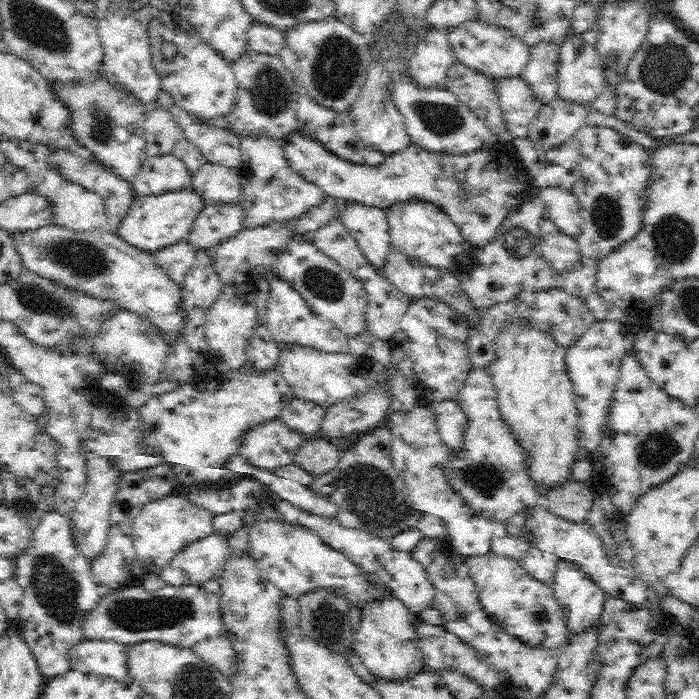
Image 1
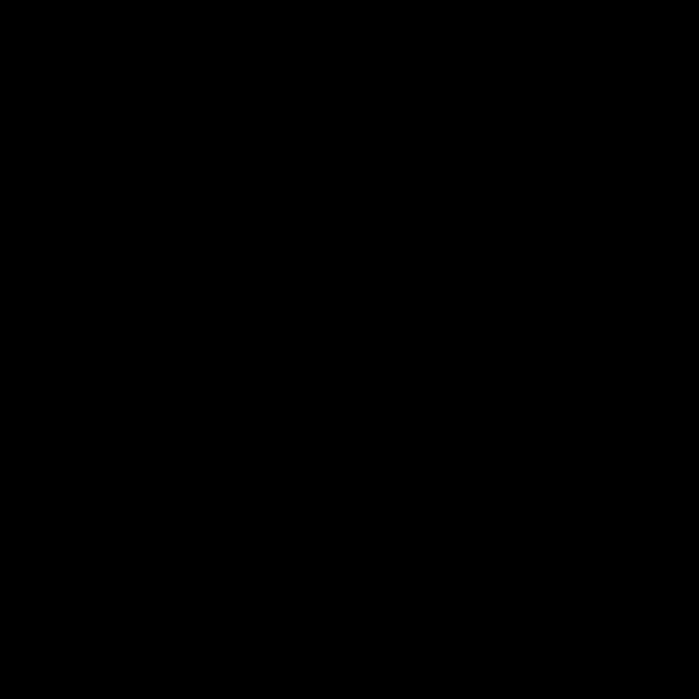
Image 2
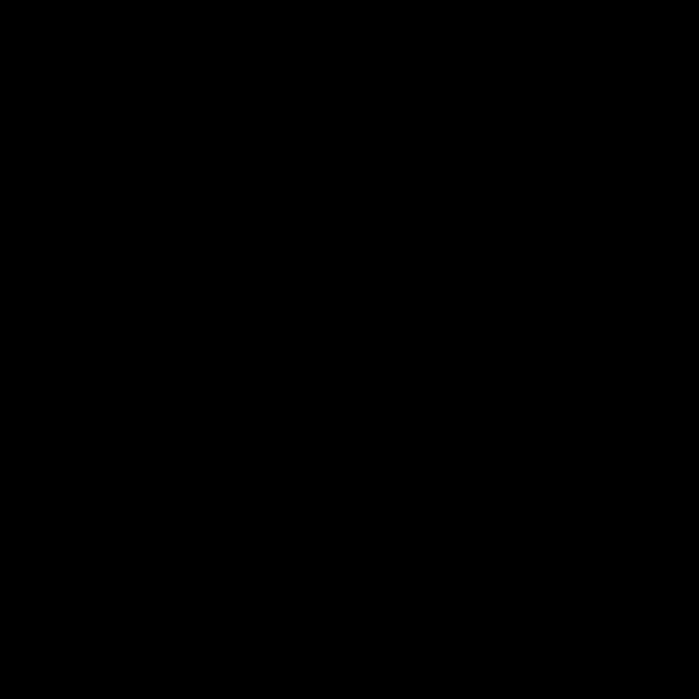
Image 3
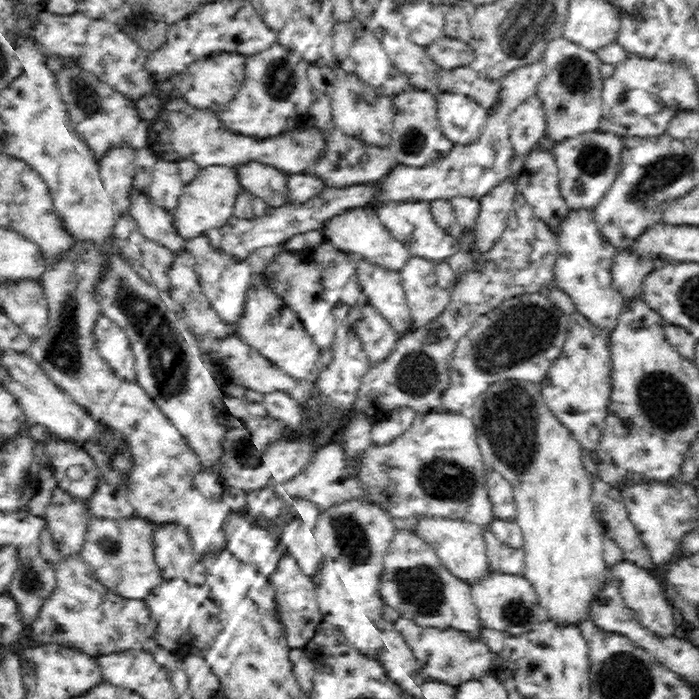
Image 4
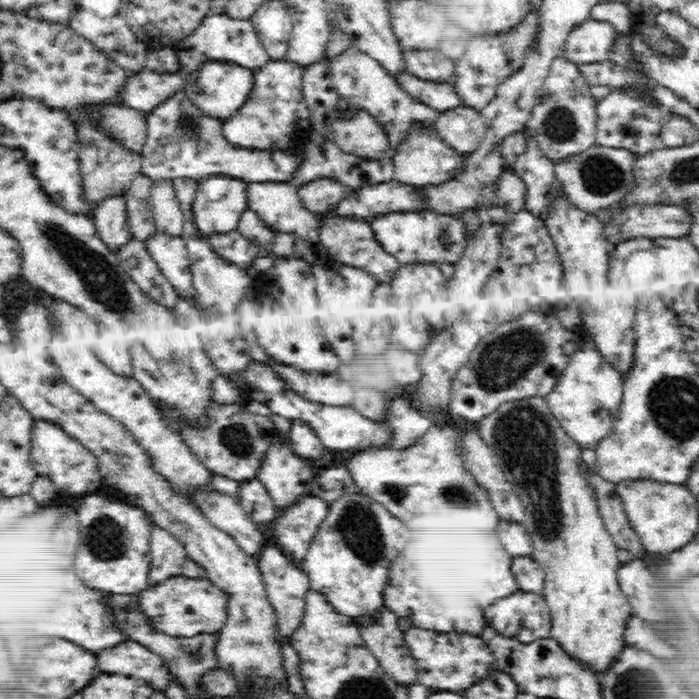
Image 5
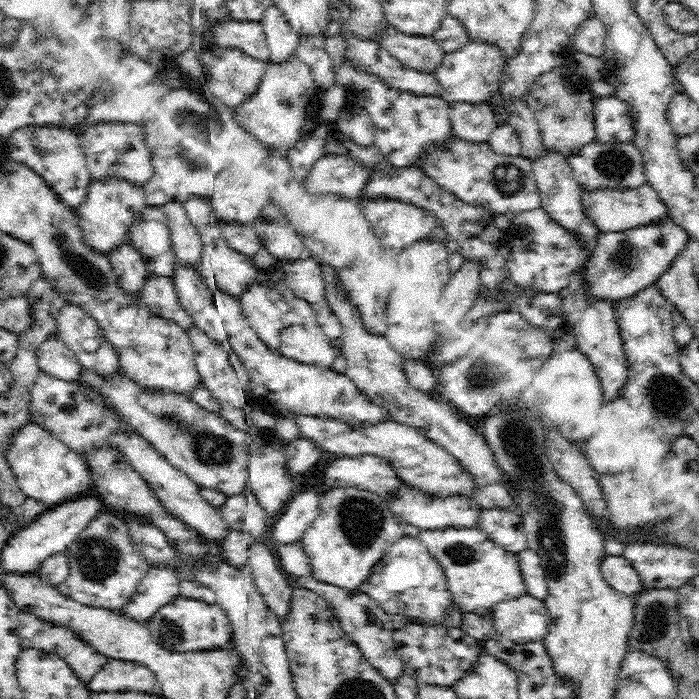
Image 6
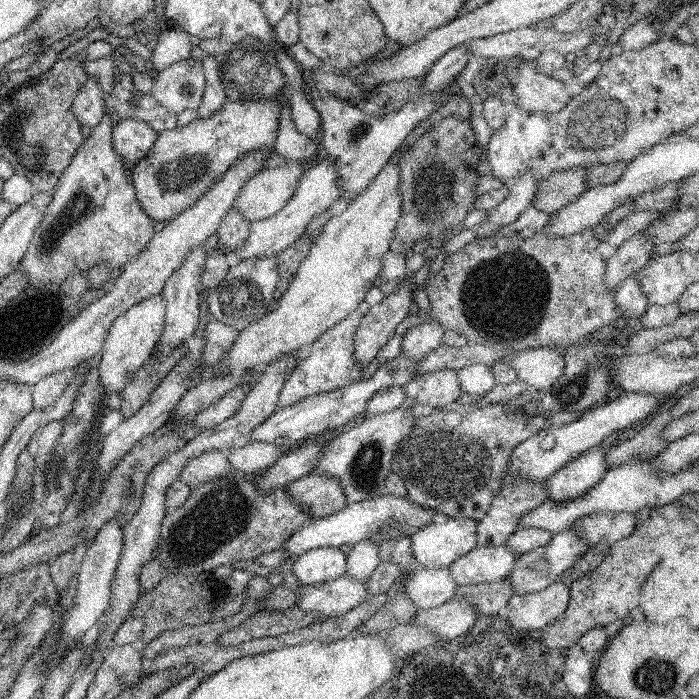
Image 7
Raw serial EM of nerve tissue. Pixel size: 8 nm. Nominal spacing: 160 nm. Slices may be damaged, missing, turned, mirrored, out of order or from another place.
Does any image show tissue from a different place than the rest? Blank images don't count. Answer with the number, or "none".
7

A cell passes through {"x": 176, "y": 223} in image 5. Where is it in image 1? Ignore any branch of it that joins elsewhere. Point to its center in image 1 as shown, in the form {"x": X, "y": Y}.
{"x": 167, "y": 174}

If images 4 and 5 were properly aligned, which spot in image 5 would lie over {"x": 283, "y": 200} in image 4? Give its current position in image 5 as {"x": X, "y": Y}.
{"x": 282, "y": 211}

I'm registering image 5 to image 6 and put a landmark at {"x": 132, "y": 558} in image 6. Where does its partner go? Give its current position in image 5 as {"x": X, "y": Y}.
{"x": 135, "y": 545}

